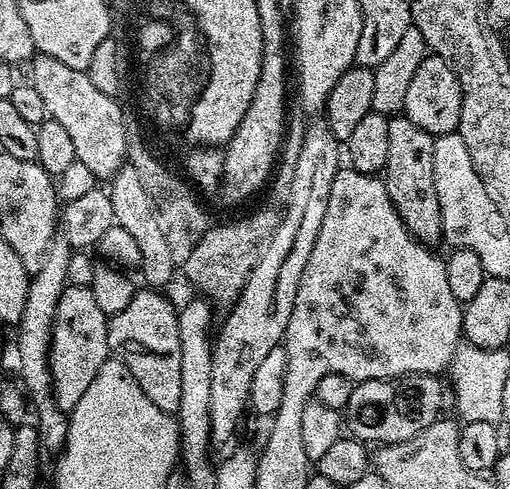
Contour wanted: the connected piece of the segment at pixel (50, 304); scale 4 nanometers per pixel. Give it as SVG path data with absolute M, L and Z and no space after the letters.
M63 235L52 238L50 247L44 256L44 262L38 272L31 274L26 295L26 307L18 322L20 330L16 333L16 357L20 360L20 377L22 388L34 410L34 424L40 430L40 444L45 454L55 454L61 448L68 433L69 414L63 413L52 398L52 376L48 366L48 352L52 342L54 315L62 291L68 288L66 267L70 267L70 255L74 250L68 246Z

